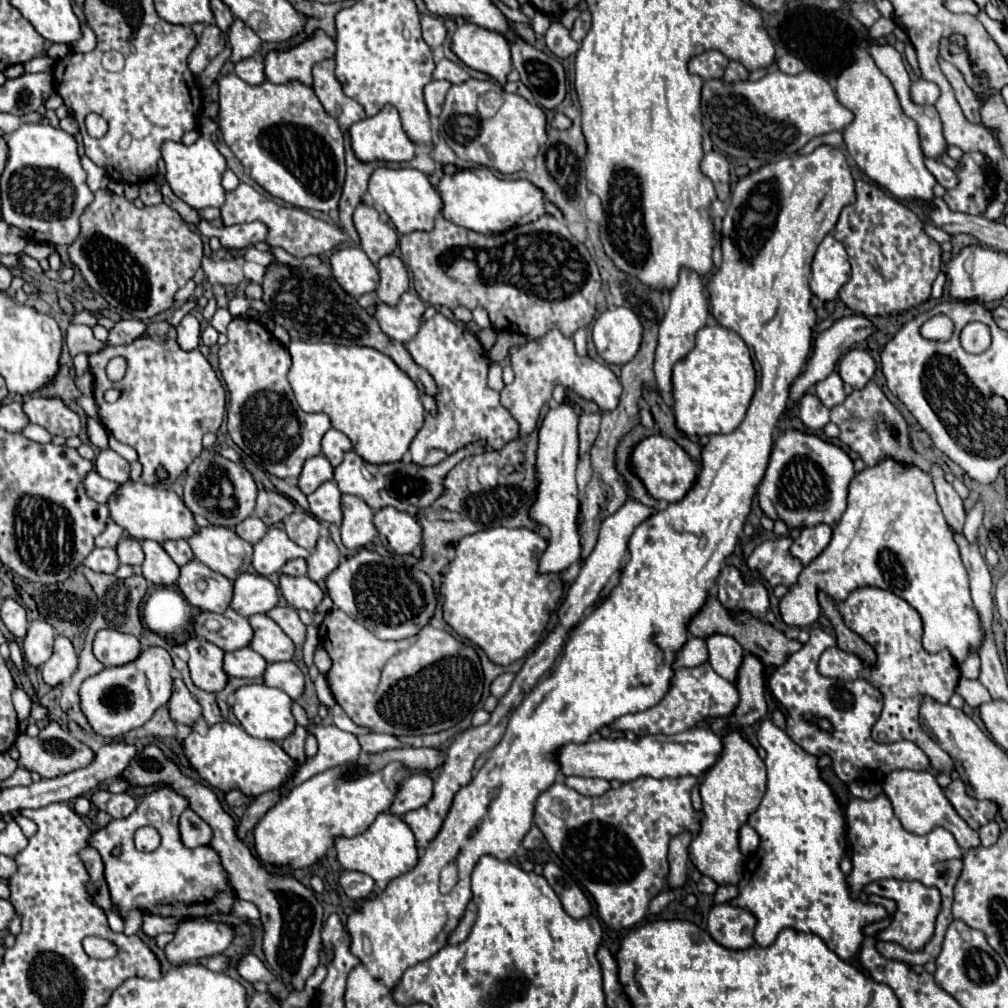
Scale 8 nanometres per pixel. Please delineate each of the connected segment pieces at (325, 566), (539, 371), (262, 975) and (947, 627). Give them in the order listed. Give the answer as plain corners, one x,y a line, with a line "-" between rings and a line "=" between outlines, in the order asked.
320,536
314,552
308,556
308,576
314,582
324,582
326,576
338,566
340,550
330,536
=
558,330
548,332
540,340
528,340
526,346
516,346
510,350
512,370
514,370
514,382
510,386
504,386
500,402
502,406
518,420
520,434
528,434
534,430
540,408
550,400
552,390
556,384
562,384
564,388
576,392
578,396
586,400
594,400
600,410
614,410
620,404
622,384
618,382
616,374
588,356
580,358
574,352
574,342
570,338
564,338
=
242,954
238,960
236,960
236,972
248,980
248,982
256,982
256,980
262,980
262,982
272,982
274,980
274,974
266,970
266,966
252,954
=
890,456
882,458
872,468
864,468
852,478
848,492
848,508
838,520
838,524
832,528
830,544
818,558
814,558
808,566
804,566
798,584
792,586
788,594
780,600
780,616
784,622
790,622
790,626
806,628
820,618
822,608
818,604
818,592
828,594
834,602
842,602
848,598
850,592
862,586
894,592
896,596
904,598
910,606
914,606
924,622
922,644
928,652
938,652
946,648
950,650
954,660
962,664
964,658
968,656
968,650
978,648
982,640
980,618
970,598
968,572
962,564
958,544
954,542
954,534
950,532
948,522
940,512
932,476
920,470
918,466
906,466
902,462
892,460

